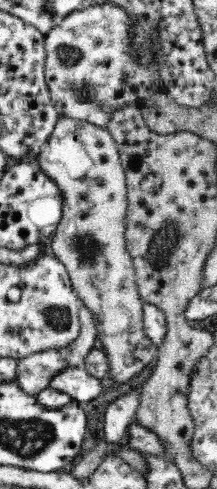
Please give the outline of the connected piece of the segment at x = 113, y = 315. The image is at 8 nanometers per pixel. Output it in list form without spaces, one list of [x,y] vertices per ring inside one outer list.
[[[59,114],[50,137],[38,152],[41,167],[60,187],[63,198],[63,217],[53,234],[51,247],[55,257],[65,264],[79,298],[92,309],[100,328],[100,346],[110,354],[111,377],[118,383],[138,375],[156,356],[158,350],[147,341],[142,328],[143,300],[137,289],[135,272],[125,243],[126,179],[113,137],[104,127],[80,118]]]

